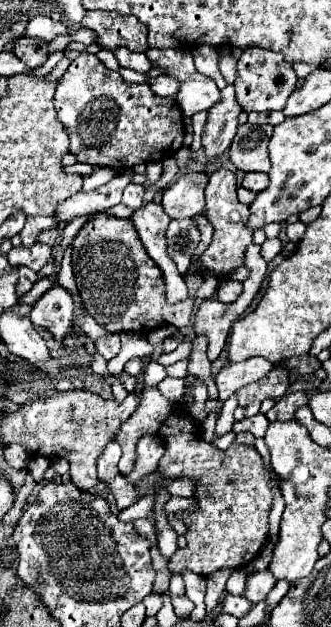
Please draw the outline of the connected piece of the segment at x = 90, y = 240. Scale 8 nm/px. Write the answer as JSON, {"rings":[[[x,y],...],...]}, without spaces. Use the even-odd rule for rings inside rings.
{"rings":[[[96,215],[92,217],[72,243],[72,267],[78,293],[86,311],[108,331],[134,331],[147,335],[160,323],[184,327],[192,317],[192,299],[170,305],[166,301],[166,285],[162,271],[150,261],[134,225],[128,219]]]}

